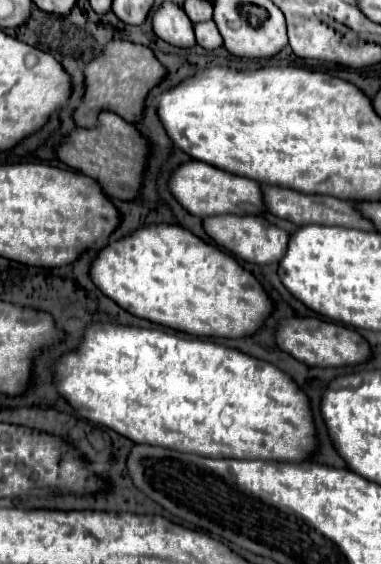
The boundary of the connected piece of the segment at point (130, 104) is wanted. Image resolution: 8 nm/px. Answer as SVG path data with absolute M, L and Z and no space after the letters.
M112 41L104 51L104 57L90 61L86 65L86 95L74 111L74 121L78 127L96 127L100 111L114 111L128 123L138 123L144 119L148 93L168 75L166 67L156 59L152 49L128 41Z

